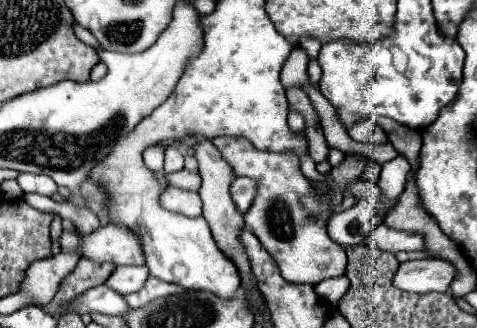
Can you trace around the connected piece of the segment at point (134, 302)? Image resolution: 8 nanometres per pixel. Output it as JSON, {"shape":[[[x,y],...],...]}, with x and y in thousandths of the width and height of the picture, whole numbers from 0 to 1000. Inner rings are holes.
{"shape":[[[314,841],[314,854],[306,854],[302,878],[281,890],[281,896],[268,896],[260,902],[260,915],[268,921],[273,939],[298,939],[306,927],[314,927],[323,909],[335,909],[335,902],[361,902],[361,896],[377,896],[386,878],[373,872],[373,866],[352,866],[344,854],[331,854],[323,841]]]}

